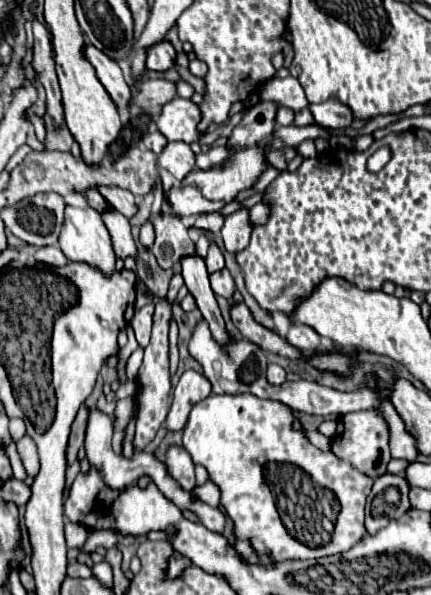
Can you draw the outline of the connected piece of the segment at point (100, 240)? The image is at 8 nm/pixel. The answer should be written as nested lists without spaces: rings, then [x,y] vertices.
[[[65,205],[65,221],[63,221],[63,227],[59,233],[59,247],[69,261],[85,261],[85,263],[101,269],[107,275],[111,275],[115,271],[115,251],[111,245],[109,231],[105,229],[101,215],[91,207],[81,209],[81,207]]]

